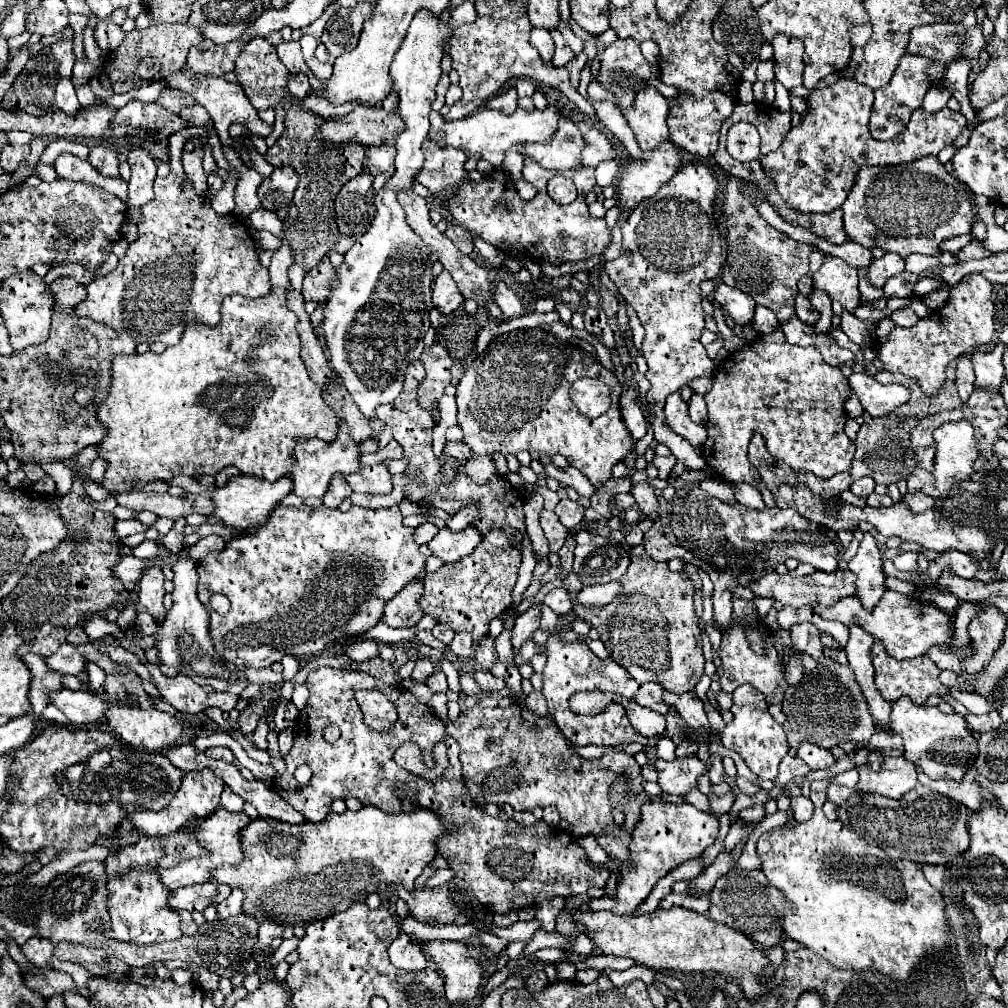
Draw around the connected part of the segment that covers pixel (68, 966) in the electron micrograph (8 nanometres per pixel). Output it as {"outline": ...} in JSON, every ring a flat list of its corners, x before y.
{"outline":[[52,958,48,964,50,964,50,968,54,968,54,970,60,970,60,972,70,974,72,980,74,980,74,986,78,988,78,992,80,992,82,996,88,996,88,994,90,994,90,990,88,990,90,972,88,972,86,968,80,968,80,966,76,966,76,964,72,964,72,962,62,962,62,960,56,960,56,958]]}

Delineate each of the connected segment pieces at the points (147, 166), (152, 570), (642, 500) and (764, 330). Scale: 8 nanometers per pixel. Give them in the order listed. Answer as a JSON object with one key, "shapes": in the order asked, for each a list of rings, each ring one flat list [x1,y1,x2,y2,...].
{"shapes":[[[130,150,128,164,132,168,132,178,128,182,130,184,128,206,140,208,154,198,152,184,156,178,156,160,150,154,144,154,144,150]],[[150,566,144,570,140,582,138,582,138,600,146,606,148,614,154,618,164,616,164,574,160,566]],[[638,482,638,484,632,488,632,494,634,494,634,498,636,498,638,508,640,508,648,518,652,518,654,522,660,520,660,506,658,506,658,500,656,500,656,492,654,492,654,488,652,488,648,482]],[[756,306,756,314,754,314,754,320,752,320,752,328,758,332,758,334,768,334,776,328,780,328,780,322,776,318,776,314,764,306]]]}

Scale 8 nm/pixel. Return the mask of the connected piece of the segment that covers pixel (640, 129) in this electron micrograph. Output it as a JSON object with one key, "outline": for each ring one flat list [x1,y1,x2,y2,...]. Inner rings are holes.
{"outline":[[644,88,638,92,632,110,624,110,630,128,642,150,652,150,670,138,666,126,668,100,656,88]]}

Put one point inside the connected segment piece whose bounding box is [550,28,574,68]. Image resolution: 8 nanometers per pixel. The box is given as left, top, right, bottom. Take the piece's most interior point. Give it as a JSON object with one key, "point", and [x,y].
{"point":[563,55]}

